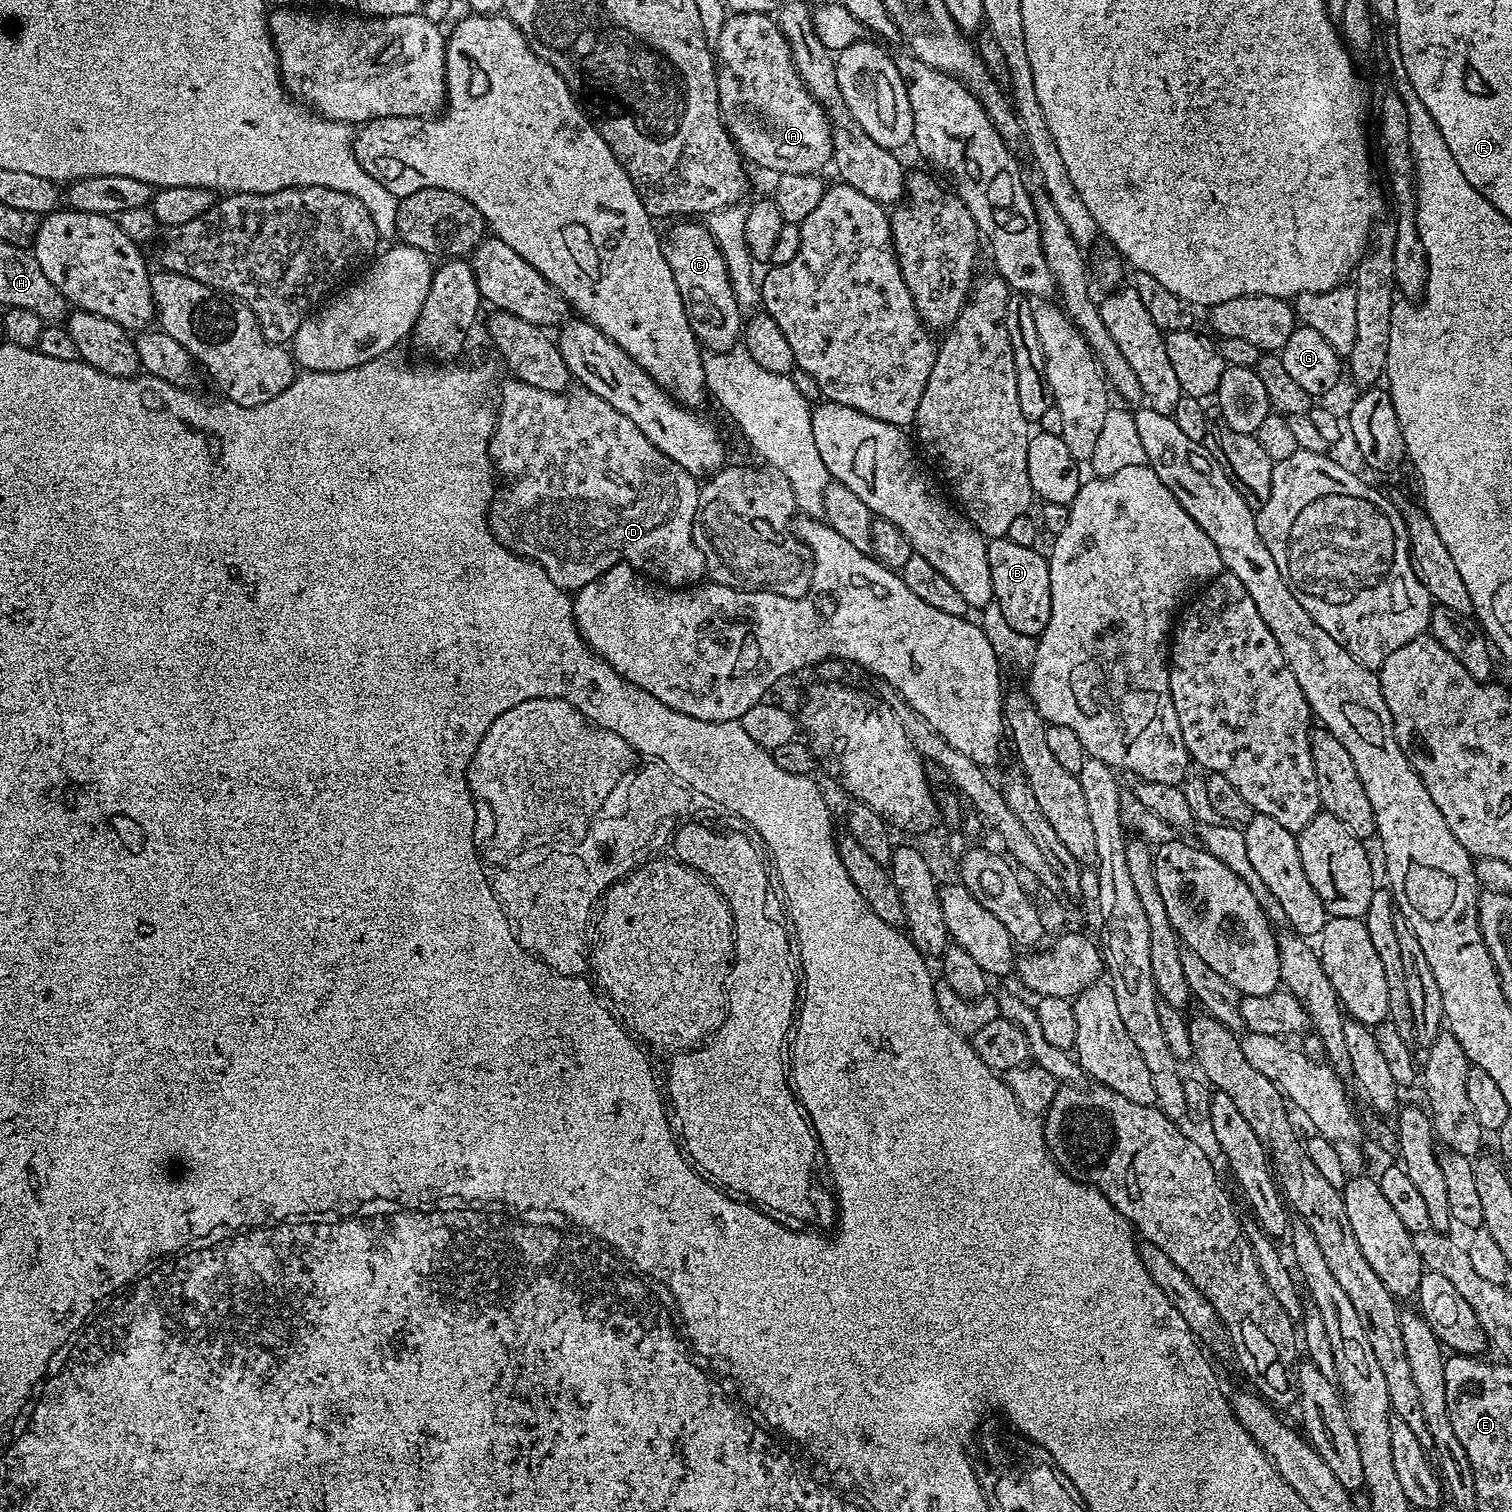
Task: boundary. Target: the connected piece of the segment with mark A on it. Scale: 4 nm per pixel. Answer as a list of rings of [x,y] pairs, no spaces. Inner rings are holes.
[[[735,13],[725,19],[720,35],[714,40],[714,55],[718,61],[716,66],[716,81],[718,82],[718,102],[720,103],[720,117],[724,119],[724,126],[729,135],[736,141],[745,161],[753,160],[760,168],[769,168],[772,174],[785,172],[786,174],[816,174],[820,167],[826,165],[832,158],[832,121],[828,119],[828,113],[808,93],[808,88],[802,82],[798,70],[792,61],[792,51],[782,34],[782,30],[776,25],[775,19],[769,13]]]

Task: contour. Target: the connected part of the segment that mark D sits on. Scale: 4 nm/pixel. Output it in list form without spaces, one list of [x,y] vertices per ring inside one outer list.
[[[508,378],[500,388],[500,408],[498,407],[496,412],[496,428],[492,432],[492,441],[488,444],[488,453],[493,468],[503,479],[504,476],[508,479],[505,484],[503,481],[499,485],[496,495],[488,505],[488,529],[492,532],[492,537],[509,552],[513,552],[515,556],[525,556],[542,566],[542,570],[550,574],[550,582],[554,582],[554,586],[565,590],[581,588],[586,586],[586,582],[594,582],[594,578],[598,578],[615,564],[628,564],[637,572],[664,586],[695,586],[705,579],[702,550],[698,550],[692,533],[701,489],[697,477],[682,470],[678,462],[666,458],[666,454],[655,448],[650,438],[646,438],[646,434],[642,434],[642,430],[638,430],[638,426],[634,426],[630,418],[626,418],[626,414],[618,414],[618,410],[614,410],[610,402],[602,402],[598,394],[579,386],[569,387],[567,392],[538,390],[538,386]]]

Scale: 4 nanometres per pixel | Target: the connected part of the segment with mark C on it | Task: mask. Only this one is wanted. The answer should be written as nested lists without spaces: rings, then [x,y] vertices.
[[[676,222],[662,240],[664,257],[670,265],[670,274],[674,274],[674,282],[678,282],[678,294],[682,294],[682,302],[686,310],[686,318],[694,330],[696,339],[709,353],[729,352],[742,340],[742,309],[736,300],[732,283],[726,270],[726,262],[722,258],[722,250],[716,245],[712,231],[700,222]]]

